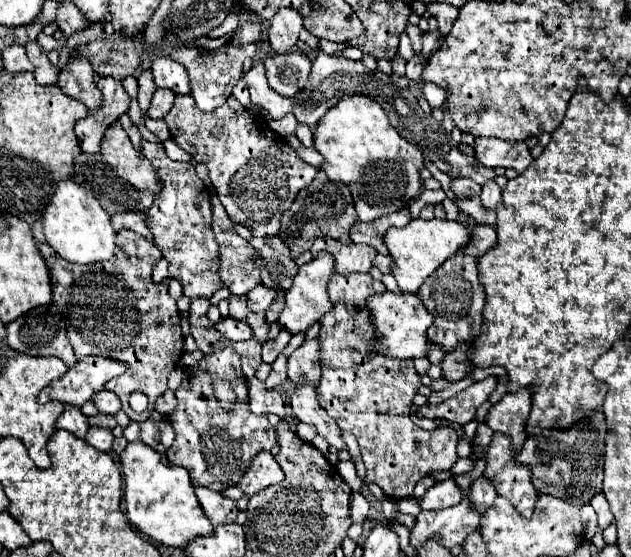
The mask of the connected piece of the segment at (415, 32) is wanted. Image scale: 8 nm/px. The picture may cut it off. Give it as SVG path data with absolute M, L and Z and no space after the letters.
M407 24L405 32L409 34L409 38L411 38L411 42L413 42L413 50L415 50L415 54L419 56L419 54L421 54L421 36L423 36L421 28L419 28L419 26L411 26L411 24Z

